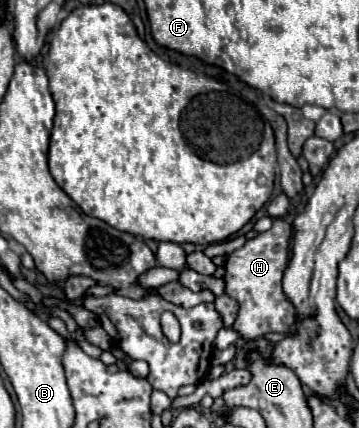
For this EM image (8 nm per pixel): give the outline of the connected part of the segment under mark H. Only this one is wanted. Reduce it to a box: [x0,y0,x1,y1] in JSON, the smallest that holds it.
[225,219,295,339]

